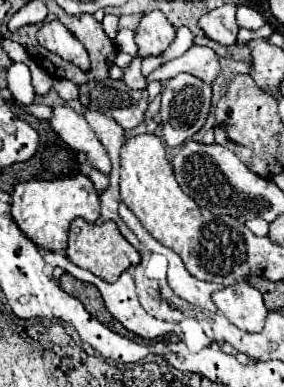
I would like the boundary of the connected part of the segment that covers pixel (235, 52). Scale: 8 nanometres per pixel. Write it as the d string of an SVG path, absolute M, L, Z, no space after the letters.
M195 37L195 43L211 47L219 57L231 57L231 59L239 59L239 61L249 61L251 63L251 49L247 45L225 47L225 45L219 45L219 43L211 41L209 37Z

